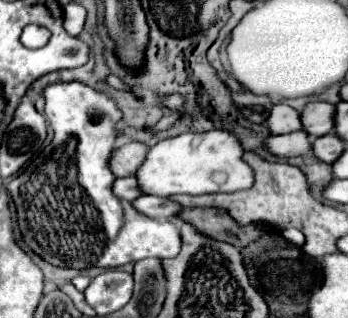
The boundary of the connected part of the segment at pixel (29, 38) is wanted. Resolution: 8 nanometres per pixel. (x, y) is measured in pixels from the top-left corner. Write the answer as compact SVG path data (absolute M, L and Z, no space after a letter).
M27 25L23 29L23 35L21 35L21 43L25 47L43 47L47 41L49 41L51 33L49 29L45 27L37 27L37 25Z

